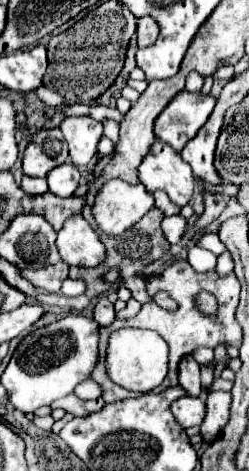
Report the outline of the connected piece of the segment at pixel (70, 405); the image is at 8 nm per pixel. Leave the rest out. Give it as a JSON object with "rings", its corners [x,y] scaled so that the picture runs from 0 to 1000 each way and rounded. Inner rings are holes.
{"rings":[[[281,837],[281,841],[265,841],[265,845],[249,845],[249,849],[233,849],[233,854],[205,858],[205,866],[249,866],[249,870],[265,870],[265,875],[289,875],[297,883],[345,883],[345,879],[394,875],[394,866],[418,862],[418,858],[426,858],[426,854],[418,854],[410,845],[386,845],[386,849],[353,849],[353,854],[337,854],[337,849],[305,845],[297,837]]]}

